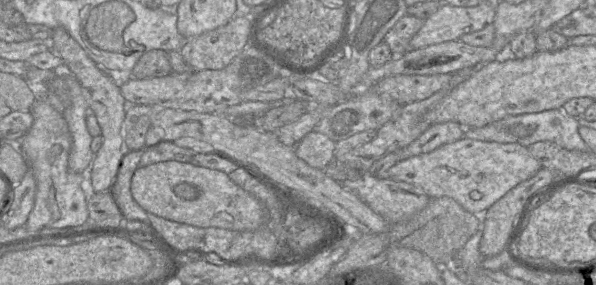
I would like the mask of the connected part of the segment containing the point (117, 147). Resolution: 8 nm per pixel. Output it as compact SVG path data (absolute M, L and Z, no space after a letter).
M57 27L53 29L53 34L51 36L53 42L53 51L62 59L64 67L68 69L80 82L80 84L86 88L90 93L90 112L92 112L100 125L101 135L103 137L103 143L95 154L92 160L92 170L91 170L91 181L95 193L109 191L115 183L115 178L117 176L121 161L123 156L128 152L125 148L123 140L123 123L128 105L134 105L133 103L128 103L120 90L120 87L111 78L111 75L105 71L102 67L96 64L85 52L85 50L80 46L80 44L68 33L68 31L63 27Z

